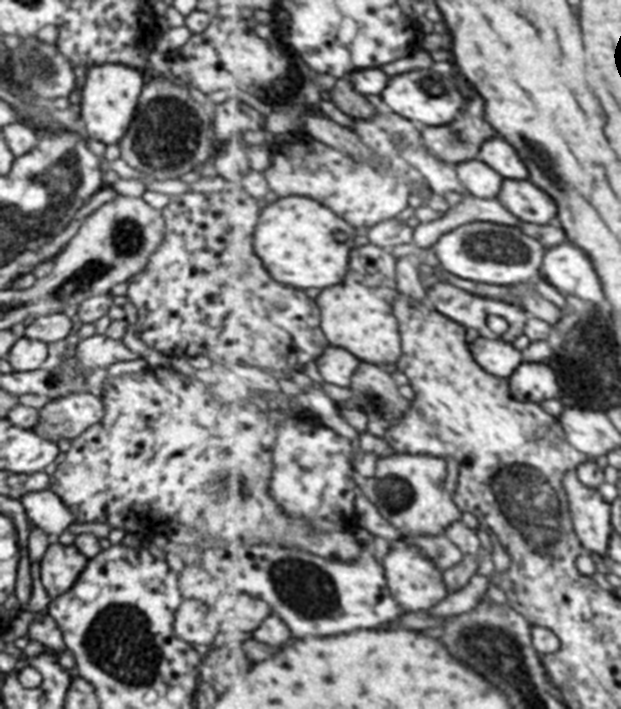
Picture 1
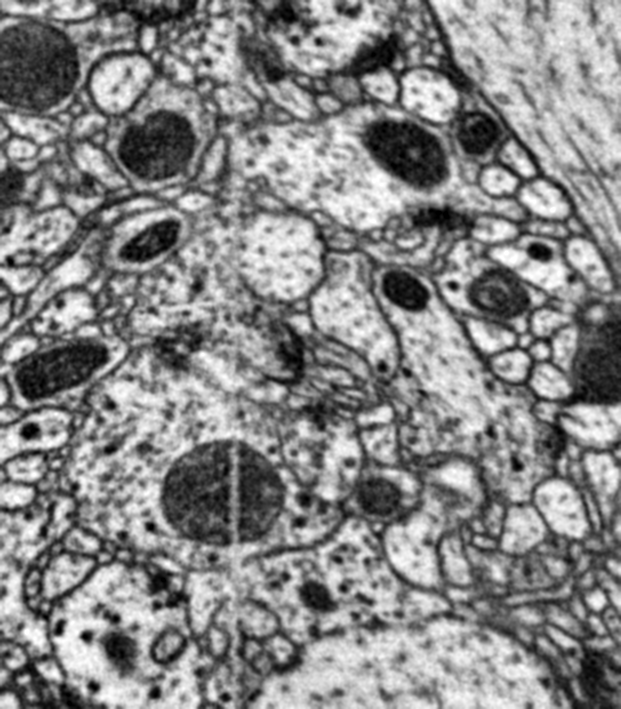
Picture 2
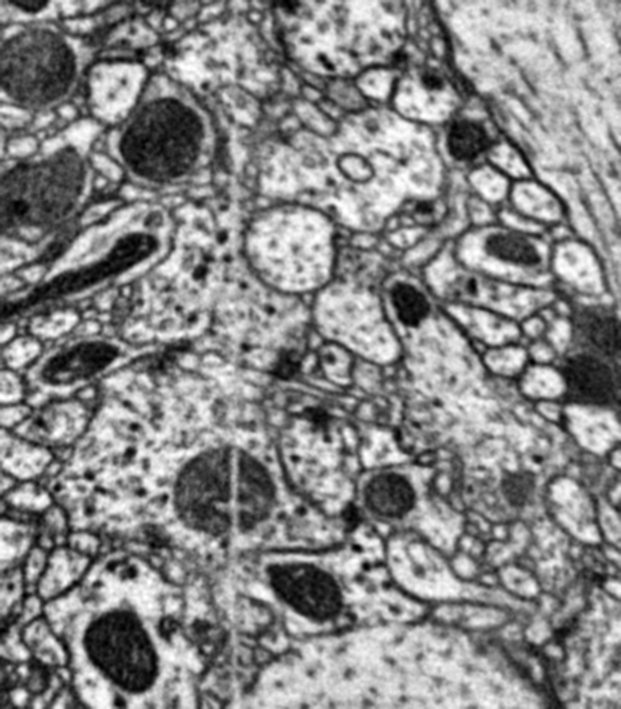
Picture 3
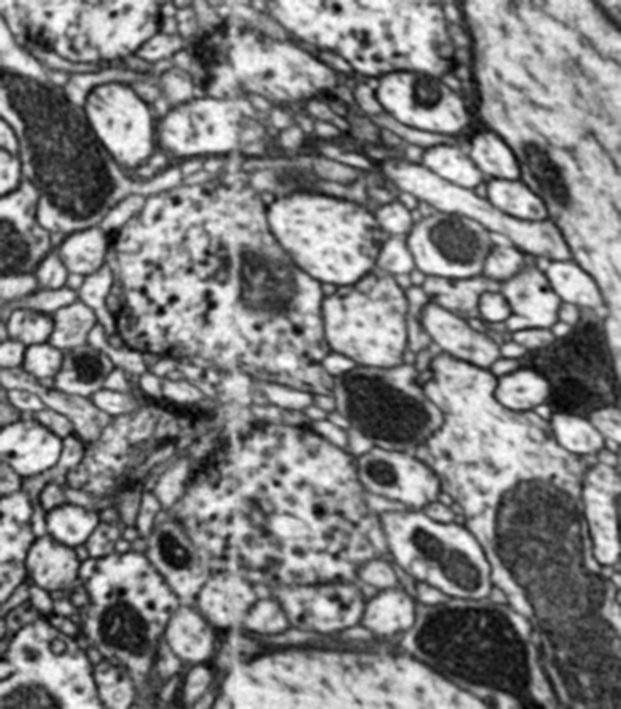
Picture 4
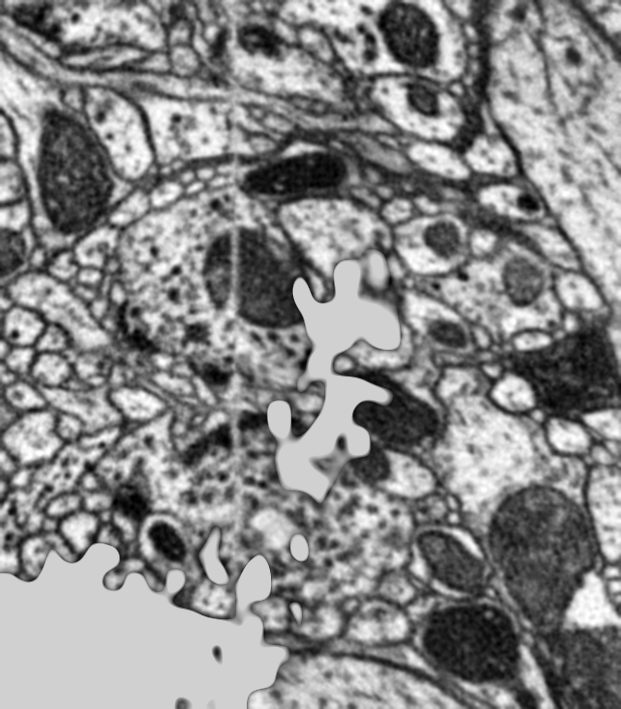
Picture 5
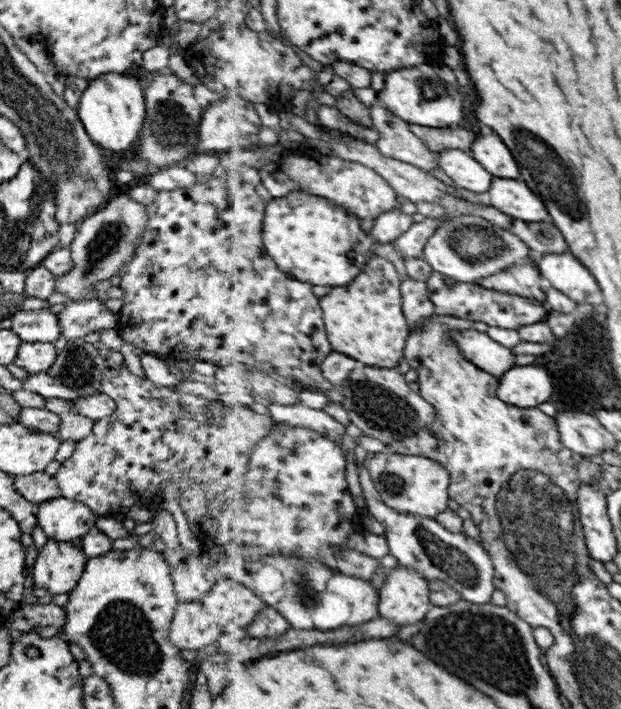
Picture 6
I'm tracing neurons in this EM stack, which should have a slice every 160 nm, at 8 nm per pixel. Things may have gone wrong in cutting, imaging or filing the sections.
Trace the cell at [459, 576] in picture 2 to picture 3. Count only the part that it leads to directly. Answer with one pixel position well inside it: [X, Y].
[404, 496]

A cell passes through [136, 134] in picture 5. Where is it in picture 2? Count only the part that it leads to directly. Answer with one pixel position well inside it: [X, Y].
[118, 80]

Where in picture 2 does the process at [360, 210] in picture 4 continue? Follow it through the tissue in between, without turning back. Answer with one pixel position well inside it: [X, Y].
[283, 256]

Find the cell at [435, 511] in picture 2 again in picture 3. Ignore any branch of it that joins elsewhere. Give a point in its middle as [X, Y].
[415, 564]

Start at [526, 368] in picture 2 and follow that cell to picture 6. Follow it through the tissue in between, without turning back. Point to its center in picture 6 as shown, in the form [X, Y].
[485, 353]

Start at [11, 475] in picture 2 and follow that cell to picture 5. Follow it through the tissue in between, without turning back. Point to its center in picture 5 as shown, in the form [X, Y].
[31, 440]

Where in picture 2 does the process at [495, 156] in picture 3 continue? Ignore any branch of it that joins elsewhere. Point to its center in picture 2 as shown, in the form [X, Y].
[514, 155]

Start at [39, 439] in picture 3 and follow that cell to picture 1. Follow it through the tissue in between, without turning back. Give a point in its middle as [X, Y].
[67, 417]

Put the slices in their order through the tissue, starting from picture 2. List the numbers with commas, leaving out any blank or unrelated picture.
2, 3, 1, 6, 4, 5

